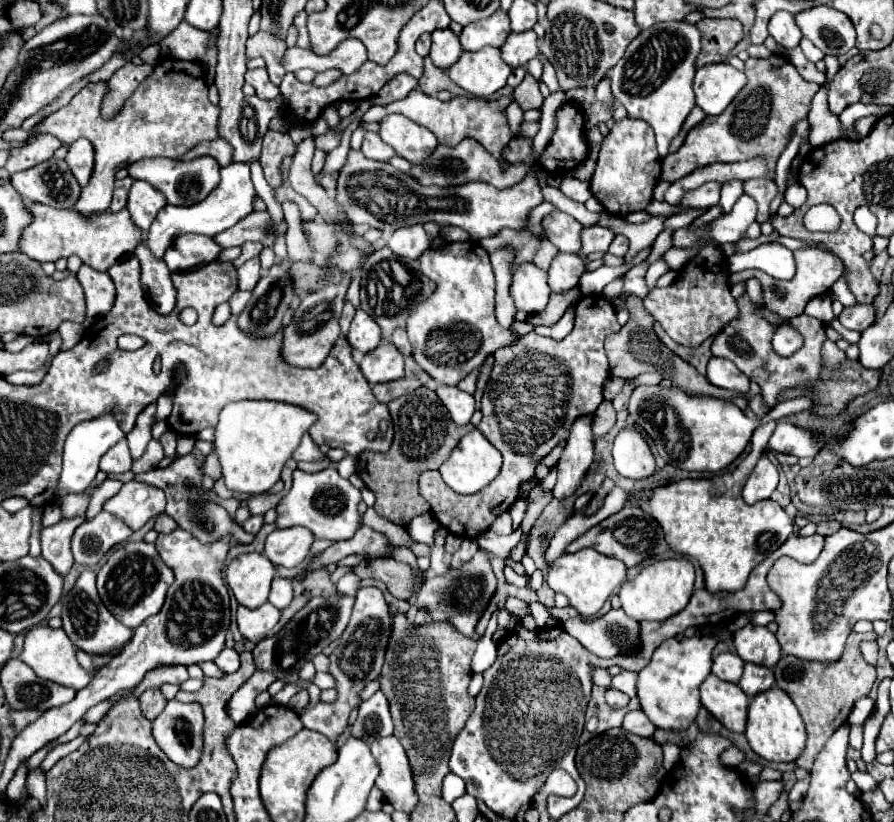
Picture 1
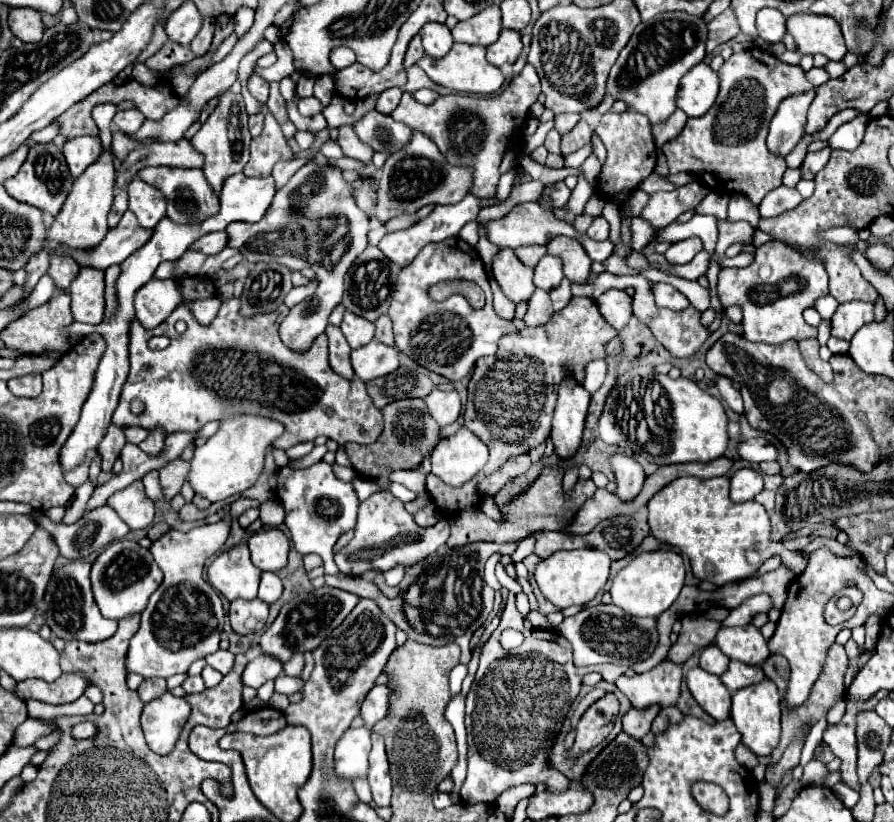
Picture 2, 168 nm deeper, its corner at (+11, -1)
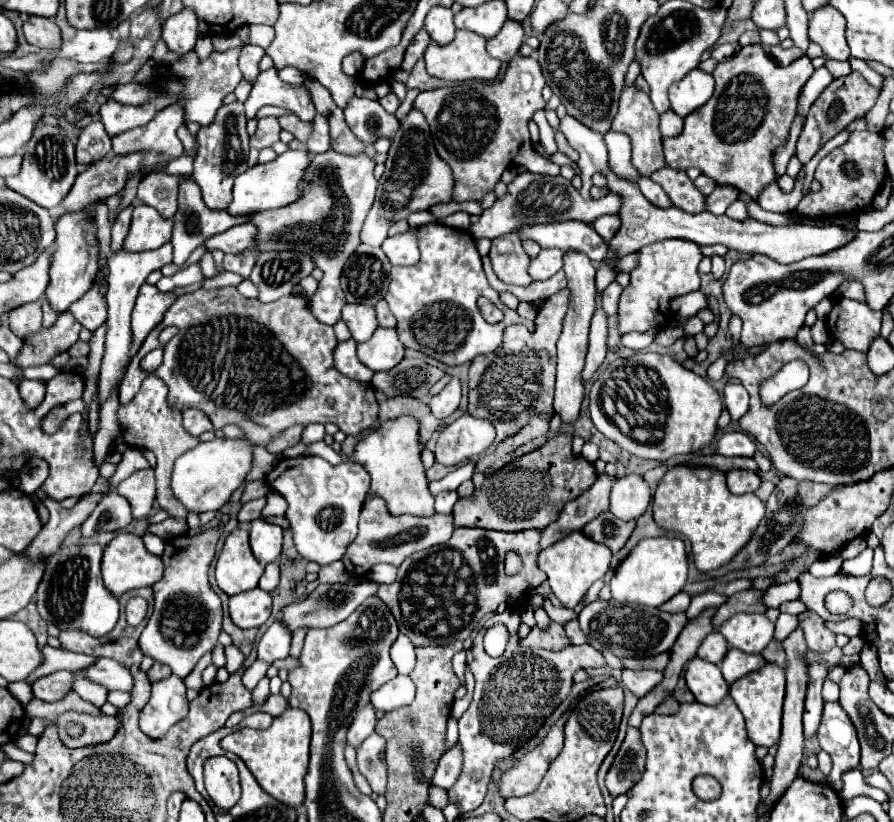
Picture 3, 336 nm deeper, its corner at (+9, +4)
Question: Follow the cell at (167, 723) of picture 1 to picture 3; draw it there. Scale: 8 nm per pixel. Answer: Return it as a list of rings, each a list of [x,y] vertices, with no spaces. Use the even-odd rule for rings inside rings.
[[[170,674],[152,684],[152,698],[140,712],[140,728],[150,738],[164,736],[178,720],[188,714],[184,680]]]

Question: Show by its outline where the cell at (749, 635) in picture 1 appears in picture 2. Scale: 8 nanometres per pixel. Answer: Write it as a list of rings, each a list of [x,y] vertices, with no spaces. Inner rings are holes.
[[[754,625],[720,629],[716,635],[716,645],[730,659],[748,665],[762,665],[770,655],[766,639],[762,637],[760,629],[756,629]]]

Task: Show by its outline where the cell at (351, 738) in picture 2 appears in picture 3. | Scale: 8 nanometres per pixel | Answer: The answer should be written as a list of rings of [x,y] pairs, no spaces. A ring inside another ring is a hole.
[[[368,702],[362,710],[358,710],[358,716],[352,720],[348,728],[348,744],[358,748],[372,732],[376,726],[376,708],[372,702]]]

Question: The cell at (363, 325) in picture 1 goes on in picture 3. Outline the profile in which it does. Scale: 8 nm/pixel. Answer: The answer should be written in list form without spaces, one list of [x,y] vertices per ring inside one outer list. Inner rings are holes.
[[[346,304],[342,308],[342,320],[350,328],[356,342],[366,342],[378,328],[376,312],[368,304]]]

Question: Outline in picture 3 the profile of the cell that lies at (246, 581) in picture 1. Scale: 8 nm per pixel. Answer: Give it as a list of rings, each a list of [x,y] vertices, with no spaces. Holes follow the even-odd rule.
[[[244,526],[232,530],[216,562],[216,582],[220,590],[224,590],[228,596],[252,590],[258,586],[262,572],[264,566],[250,550],[248,530]]]

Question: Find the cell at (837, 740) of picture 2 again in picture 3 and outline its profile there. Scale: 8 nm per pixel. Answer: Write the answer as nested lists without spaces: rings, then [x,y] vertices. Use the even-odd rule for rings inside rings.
[[[838,702],[824,704],[824,714],[816,738],[820,742],[820,748],[830,754],[834,764],[832,772],[828,774],[828,784],[840,792],[842,774],[860,766],[860,744],[852,720]]]

